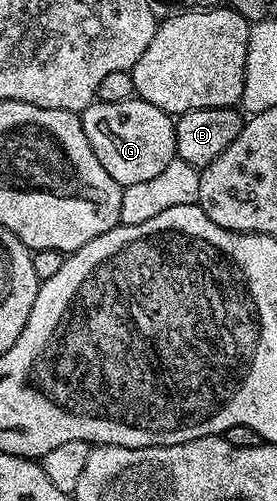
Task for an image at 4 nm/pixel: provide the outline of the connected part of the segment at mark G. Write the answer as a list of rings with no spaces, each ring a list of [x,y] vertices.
[[[136,97],[110,103],[95,101],[86,111],[80,112],[80,116],[83,133],[87,133],[87,141],[91,141],[99,165],[103,165],[122,187],[139,185],[139,181],[163,173],[163,169],[177,158],[174,116],[163,109],[155,109],[155,105],[147,101]]]

